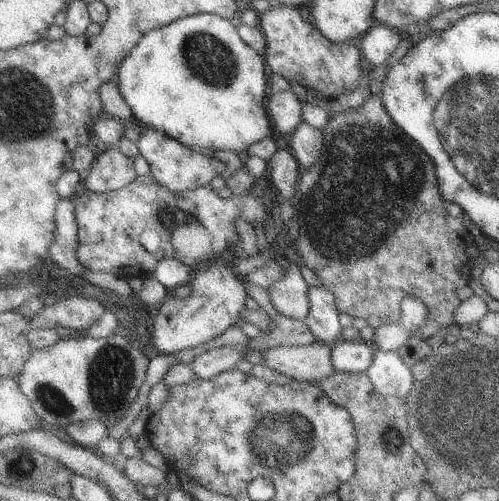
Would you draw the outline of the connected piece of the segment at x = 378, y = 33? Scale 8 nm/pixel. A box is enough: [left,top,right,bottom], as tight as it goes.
[362,24,404,68]

